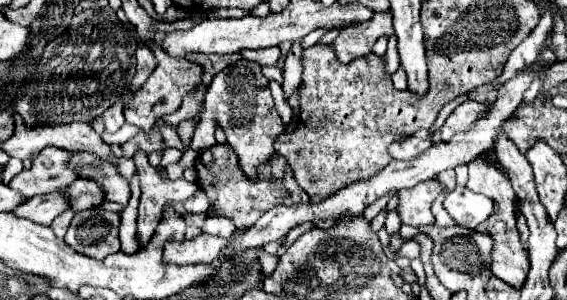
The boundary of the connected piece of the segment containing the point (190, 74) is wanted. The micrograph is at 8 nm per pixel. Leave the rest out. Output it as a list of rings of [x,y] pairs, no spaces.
[[[153,41],[144,43],[149,47],[153,54],[157,56],[157,68],[155,72],[149,76],[149,80],[139,88],[137,96],[133,96],[133,104],[129,104],[129,108],[125,108],[125,118],[127,122],[141,126],[143,130],[151,130],[153,124],[161,118],[167,116],[171,112],[175,112],[181,106],[181,100],[185,94],[189,94],[201,80],[201,66],[191,62],[191,60],[169,60],[169,56],[165,56],[165,52],[161,52],[159,45]]]

